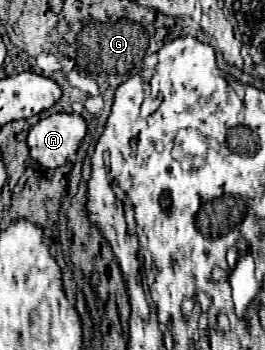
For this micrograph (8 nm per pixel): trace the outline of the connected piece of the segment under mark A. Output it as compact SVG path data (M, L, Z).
M54 113L32 127L28 135L30 155L42 167L62 167L76 155L86 133L88 125L82 115Z

